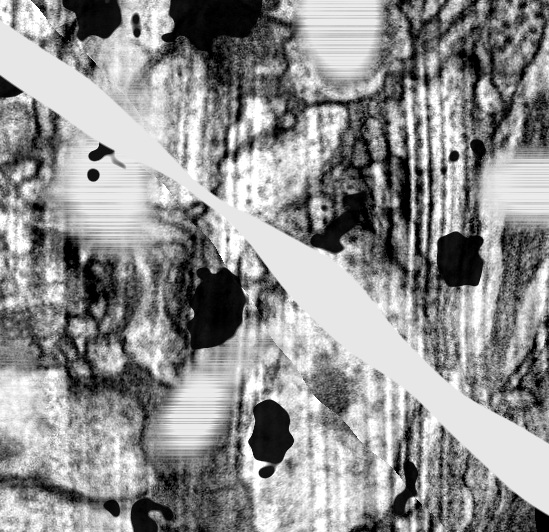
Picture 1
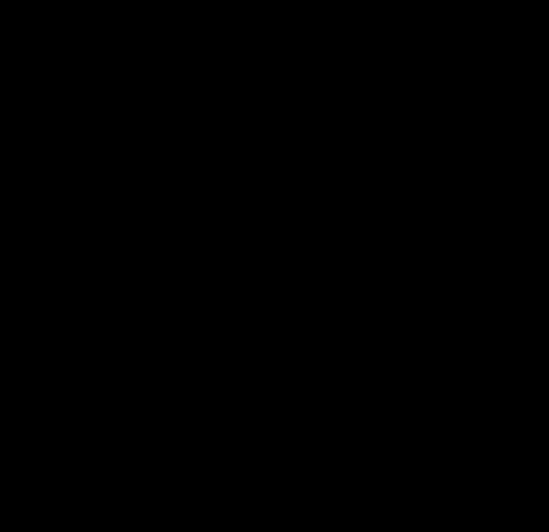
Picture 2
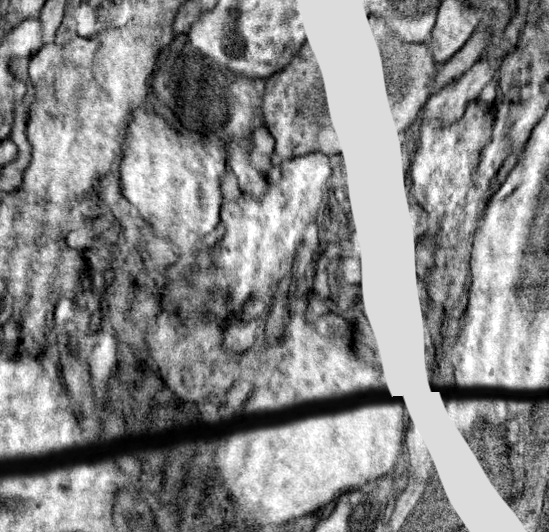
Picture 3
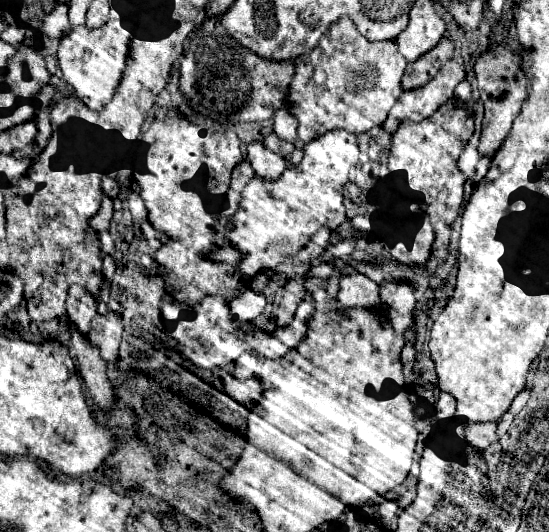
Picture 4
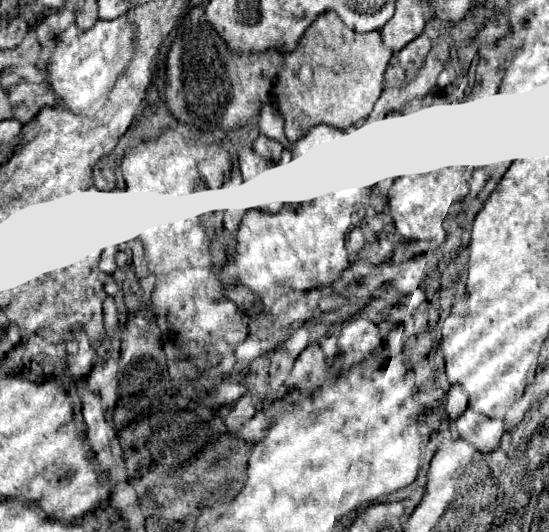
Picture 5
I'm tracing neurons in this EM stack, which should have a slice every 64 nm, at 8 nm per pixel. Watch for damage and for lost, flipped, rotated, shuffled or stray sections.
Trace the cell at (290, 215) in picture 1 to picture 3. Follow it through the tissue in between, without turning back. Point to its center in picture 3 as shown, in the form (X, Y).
(194, 358)

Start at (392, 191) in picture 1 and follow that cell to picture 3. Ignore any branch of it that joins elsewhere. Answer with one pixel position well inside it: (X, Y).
(350, 271)

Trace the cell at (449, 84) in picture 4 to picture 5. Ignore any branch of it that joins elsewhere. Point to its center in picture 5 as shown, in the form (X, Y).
(304, 248)

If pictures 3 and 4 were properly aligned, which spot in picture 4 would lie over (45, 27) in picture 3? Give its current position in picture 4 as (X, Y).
(77, 9)

